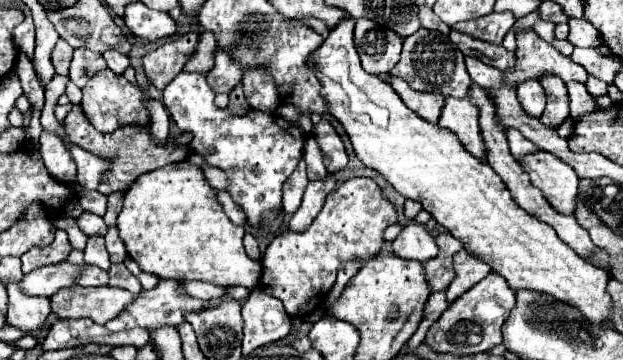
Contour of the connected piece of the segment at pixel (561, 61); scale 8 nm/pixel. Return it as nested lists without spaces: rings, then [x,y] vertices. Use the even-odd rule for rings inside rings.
[[[534,30],[516,34],[516,66],[504,72],[504,82],[516,88],[524,80],[542,80],[544,76],[558,76],[562,82],[586,82],[586,70],[574,64],[568,56],[562,56],[556,48],[544,42]]]

